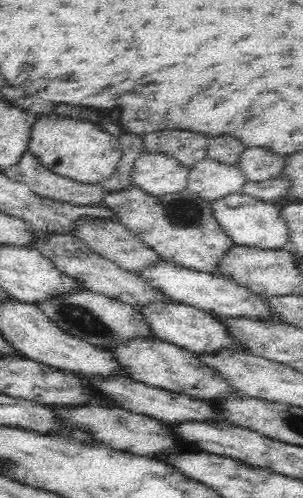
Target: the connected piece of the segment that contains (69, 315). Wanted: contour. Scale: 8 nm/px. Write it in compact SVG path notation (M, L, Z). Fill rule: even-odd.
M82 287L53 294L47 300L34 304L43 311L47 320L55 323L61 331L101 349L123 344L125 340L131 340L135 336L152 336L151 329L145 323L143 315L139 314L132 304L125 304L111 297L95 294Z

